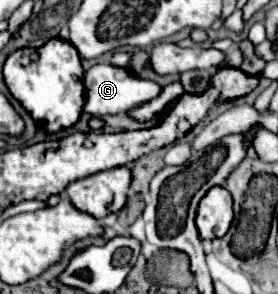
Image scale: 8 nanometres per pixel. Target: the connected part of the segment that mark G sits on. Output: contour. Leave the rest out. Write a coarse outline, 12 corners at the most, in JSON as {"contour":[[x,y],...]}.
{"contour":[[92,66],[82,110],[104,118],[156,98],[162,86],[126,68]]}

